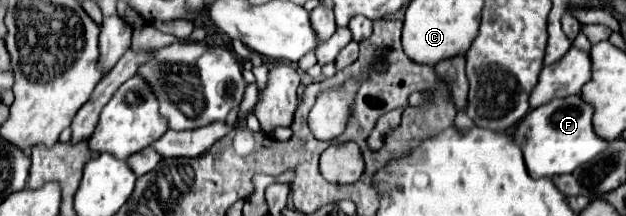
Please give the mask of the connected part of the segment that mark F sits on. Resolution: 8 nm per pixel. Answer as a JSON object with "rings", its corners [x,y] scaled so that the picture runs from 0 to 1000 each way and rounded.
{"rings":[[[925,440],[883,458],[880,477],[848,505],[819,597],[819,662],[832,681],[842,792],[851,829],[883,819],[919,792],[925,764],[944,745],[957,699],[970,690],[970,653],[957,644],[944,579],[947,514]]]}

